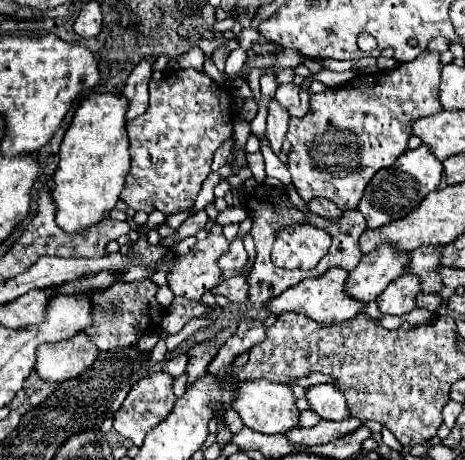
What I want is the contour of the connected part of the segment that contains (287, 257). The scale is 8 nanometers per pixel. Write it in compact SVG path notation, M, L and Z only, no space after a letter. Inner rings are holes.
M299 223L277 231L271 261L283 269L315 269L329 247L331 235L325 229Z

